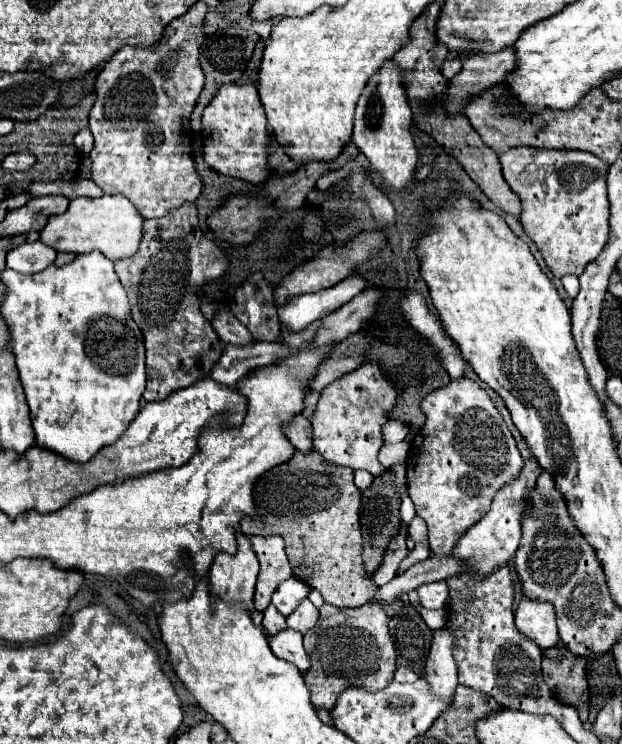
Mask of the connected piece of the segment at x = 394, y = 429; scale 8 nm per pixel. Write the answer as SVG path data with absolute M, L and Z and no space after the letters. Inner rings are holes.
M388 420L382 428L382 436L384 436L384 444L396 444L402 442L408 434L408 424L400 422L400 420Z

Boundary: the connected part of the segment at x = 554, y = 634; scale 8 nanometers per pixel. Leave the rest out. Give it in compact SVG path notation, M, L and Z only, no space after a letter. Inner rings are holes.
M522 598L514 616L516 628L524 636L534 640L542 650L548 650L558 642L558 628L552 604Z

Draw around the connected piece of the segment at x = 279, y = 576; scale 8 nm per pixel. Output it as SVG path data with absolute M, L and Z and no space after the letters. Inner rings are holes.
M250 536L250 542L260 560L260 574L254 590L254 610L264 612L264 608L270 604L272 592L280 582L292 576L292 570L284 552L284 540L280 536Z

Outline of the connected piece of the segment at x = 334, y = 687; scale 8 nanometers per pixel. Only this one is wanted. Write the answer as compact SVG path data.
M324 604L320 608L316 626L304 634L304 648L312 664L304 674L304 680L316 710L332 710L346 688L380 692L394 680L396 650L388 624L390 618L380 604L366 604L360 608L336 608Z

